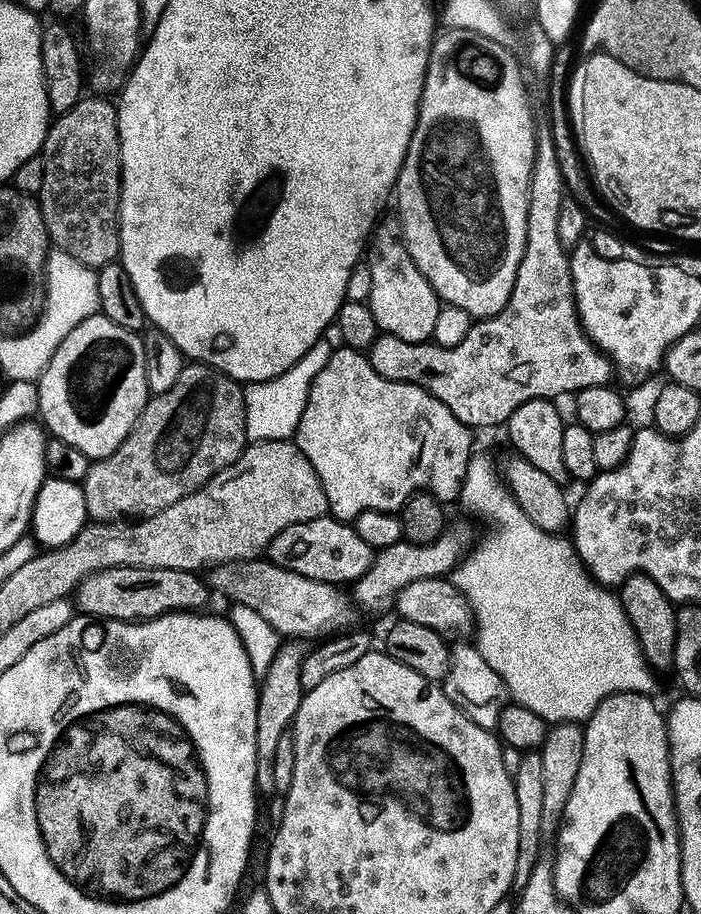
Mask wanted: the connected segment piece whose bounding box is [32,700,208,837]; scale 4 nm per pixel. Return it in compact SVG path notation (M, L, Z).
M122 700L120 703L112 703L112 704L104 704L100 705L100 708L92 708L92 711L81 712L80 716L72 716L72 720L68 720L68 724L64 724L64 728L60 728L60 732L56 732L56 736L52 737L51 744L48 744L47 752L44 752L44 756L41 756L40 764L37 764L36 773L32 777L32 802L33 802L33 820L35 820L35 829L37 836L42 836L42 834L46 834L44 832L44 826L42 826L42 822L40 822L40 810L38 810L38 788L40 788L40 778L42 776L47 776L44 772L44 768L46 768L46 764L50 762L50 758L54 758L54 752L62 746L62 744L70 744L70 740L68 740L68 734L72 732L72 730L76 730L76 728L80 728L80 730L86 730L86 726L88 724L92 724L94 720L98 720L100 716L104 716L104 714L110 714L110 712L114 712L114 710L138 710L140 714L144 714L144 716L148 716L148 714L154 714L154 716L162 716L162 718L166 718L168 720L168 724L172 726L172 730L174 730L174 734L164 734L164 728L150 728L150 734L154 734L154 736L158 736L158 738L162 738L162 740L168 740L168 742L176 742L176 744L180 744L180 742L184 742L186 746L188 746L188 758L186 758L186 766L184 766L184 770L180 768L180 764L178 766L174 766L174 764L164 764L164 752L160 752L160 764L162 766L166 766L166 770L168 770L168 774L170 774L170 778L166 780L166 784L172 784L172 794L176 796L174 800L180 800L180 798L188 798L188 786L190 786L190 798L192 798L192 784L196 782L196 780L200 780L202 782L202 786L206 786L206 777L208 777L208 767L207 764L204 763L204 757L201 754L202 746L199 745L195 737L192 736L192 732L189 730L188 725L184 724L184 721L180 720L179 716L176 716L175 712L165 711L164 708L156 707L156 704L145 703L144 700Z

